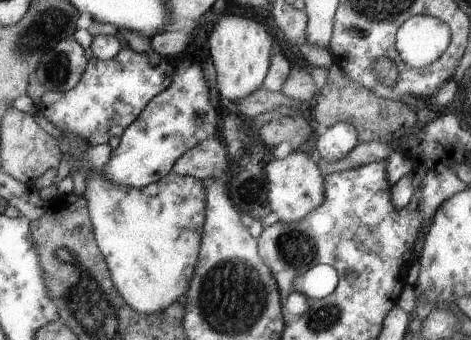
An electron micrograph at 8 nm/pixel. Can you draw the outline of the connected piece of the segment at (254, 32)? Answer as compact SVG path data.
M220 15L208 37L208 48L217 72L218 92L222 98L236 102L263 86L271 66L272 38L262 24L244 16Z

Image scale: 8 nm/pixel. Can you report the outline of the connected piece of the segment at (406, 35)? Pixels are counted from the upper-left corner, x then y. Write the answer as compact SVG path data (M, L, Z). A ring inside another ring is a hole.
M416 15L399 29L395 46L403 63L424 69L439 59L451 38L450 27L439 18Z

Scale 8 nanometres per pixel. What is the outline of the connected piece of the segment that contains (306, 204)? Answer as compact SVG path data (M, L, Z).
M294 150L283 159L272 159L266 164L266 176L270 184L270 192L268 192L270 211L276 212L282 222L302 220L325 201L325 180L322 180L322 172L318 164L306 152Z

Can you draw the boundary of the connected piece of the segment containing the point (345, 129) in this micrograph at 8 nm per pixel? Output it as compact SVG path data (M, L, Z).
M336 123L322 135L316 136L314 152L316 152L317 156L322 160L333 163L342 161L359 143L359 131L355 126L352 126L351 123Z

